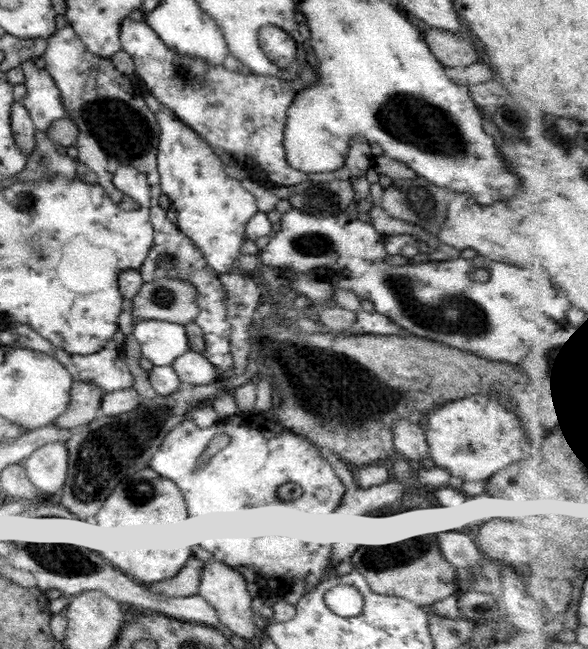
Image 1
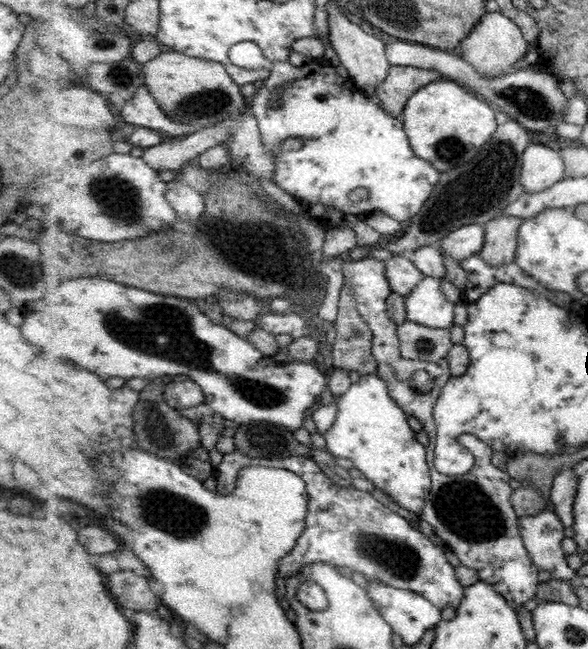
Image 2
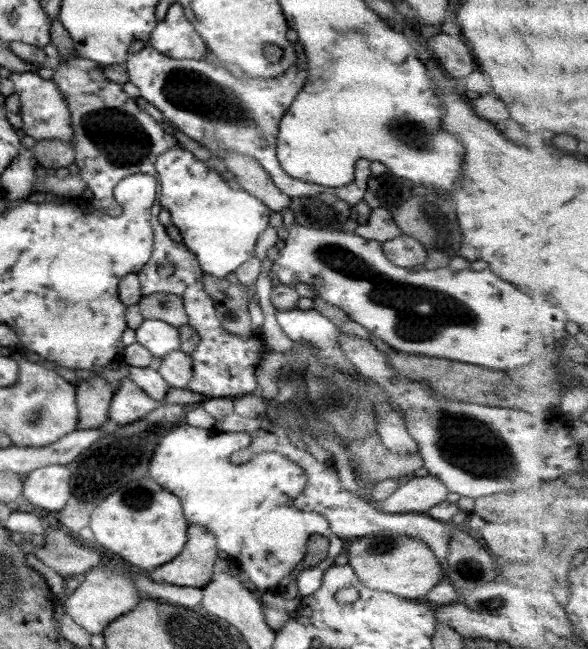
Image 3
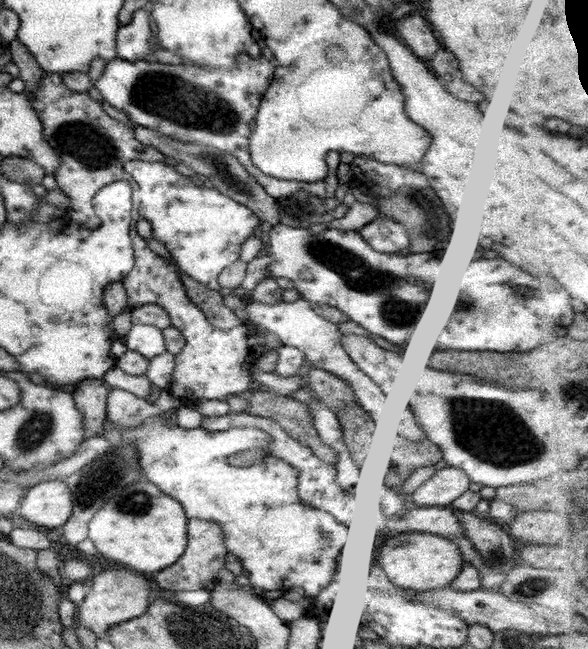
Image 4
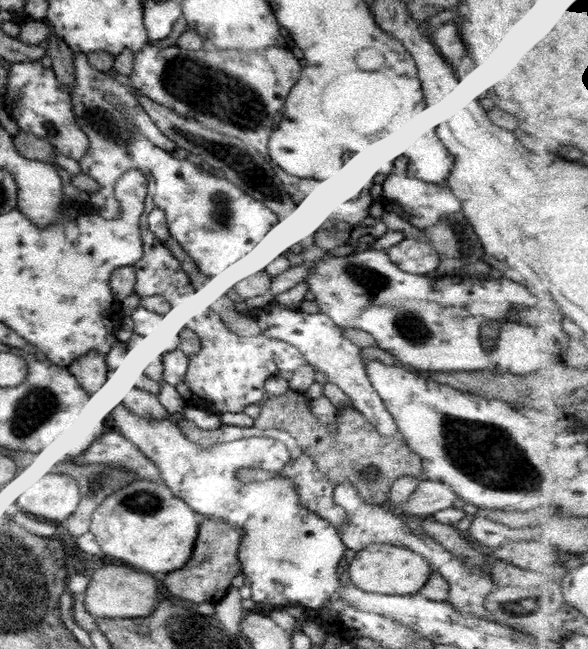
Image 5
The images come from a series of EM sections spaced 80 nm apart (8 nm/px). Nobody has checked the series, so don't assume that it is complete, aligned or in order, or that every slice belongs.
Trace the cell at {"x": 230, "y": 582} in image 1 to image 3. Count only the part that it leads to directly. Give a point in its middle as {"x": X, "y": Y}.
{"x": 223, "y": 597}

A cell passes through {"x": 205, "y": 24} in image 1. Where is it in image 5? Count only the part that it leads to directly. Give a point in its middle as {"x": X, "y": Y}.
{"x": 157, "y": 16}

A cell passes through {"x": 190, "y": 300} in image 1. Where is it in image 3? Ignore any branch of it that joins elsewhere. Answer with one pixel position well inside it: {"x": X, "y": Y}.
{"x": 167, "y": 307}

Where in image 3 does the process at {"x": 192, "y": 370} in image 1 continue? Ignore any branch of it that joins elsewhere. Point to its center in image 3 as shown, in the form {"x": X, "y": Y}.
{"x": 175, "y": 368}

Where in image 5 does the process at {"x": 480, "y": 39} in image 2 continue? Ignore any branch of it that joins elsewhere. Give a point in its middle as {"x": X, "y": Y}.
{"x": 115, "y": 593}

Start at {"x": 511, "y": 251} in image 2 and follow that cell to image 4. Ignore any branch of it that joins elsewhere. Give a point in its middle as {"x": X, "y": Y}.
{"x": 89, "y": 396}

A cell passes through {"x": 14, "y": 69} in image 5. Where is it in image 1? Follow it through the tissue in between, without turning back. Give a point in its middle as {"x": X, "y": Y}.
{"x": 43, "y": 104}

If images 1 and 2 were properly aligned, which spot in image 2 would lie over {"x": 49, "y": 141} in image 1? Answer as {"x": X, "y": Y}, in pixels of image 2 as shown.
{"x": 537, "y": 496}

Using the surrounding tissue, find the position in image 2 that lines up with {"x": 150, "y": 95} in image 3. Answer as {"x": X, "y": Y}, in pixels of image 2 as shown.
{"x": 436, "y": 555}

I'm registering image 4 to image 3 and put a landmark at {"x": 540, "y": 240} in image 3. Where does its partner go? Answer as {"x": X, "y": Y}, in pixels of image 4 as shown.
{"x": 542, "y": 223}

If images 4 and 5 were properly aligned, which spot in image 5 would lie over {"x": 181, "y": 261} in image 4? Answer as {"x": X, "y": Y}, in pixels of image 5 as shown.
{"x": 195, "y": 253}

